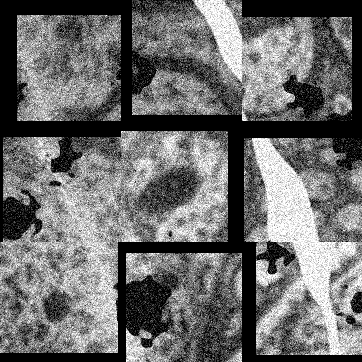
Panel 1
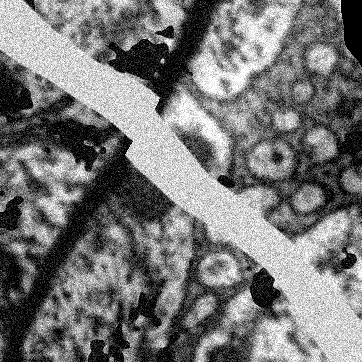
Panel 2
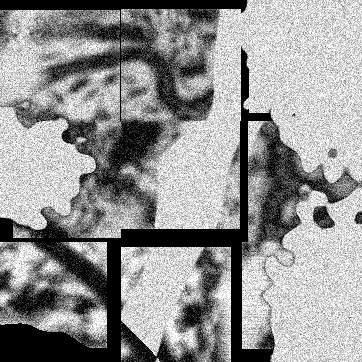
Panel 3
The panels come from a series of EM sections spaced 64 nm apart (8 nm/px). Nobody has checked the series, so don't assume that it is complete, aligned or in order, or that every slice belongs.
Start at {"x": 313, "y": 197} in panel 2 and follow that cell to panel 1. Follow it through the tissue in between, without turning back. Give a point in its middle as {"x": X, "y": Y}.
{"x": 355, "y": 216}

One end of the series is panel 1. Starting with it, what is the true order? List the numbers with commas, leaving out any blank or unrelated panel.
1, 3, 2

